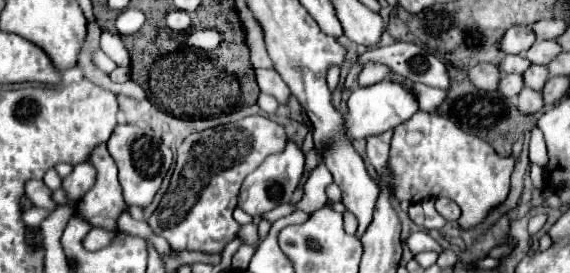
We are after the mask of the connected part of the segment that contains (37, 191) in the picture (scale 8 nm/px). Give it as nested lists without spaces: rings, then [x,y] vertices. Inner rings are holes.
[[[29,180],[26,184],[26,196],[36,207],[54,210],[57,204],[51,198],[51,190],[41,180]]]

